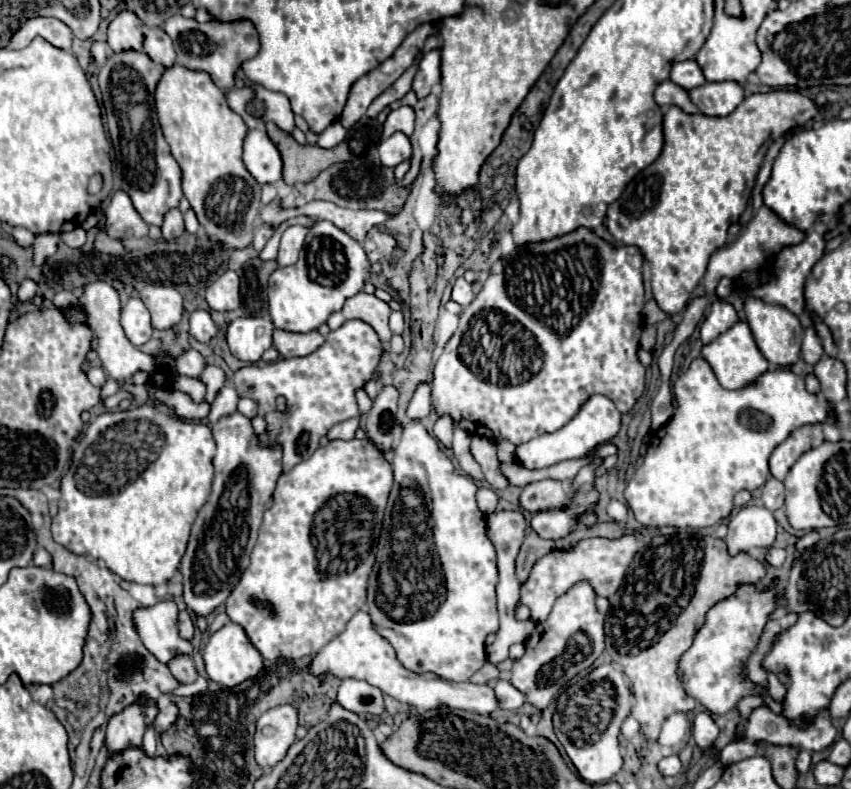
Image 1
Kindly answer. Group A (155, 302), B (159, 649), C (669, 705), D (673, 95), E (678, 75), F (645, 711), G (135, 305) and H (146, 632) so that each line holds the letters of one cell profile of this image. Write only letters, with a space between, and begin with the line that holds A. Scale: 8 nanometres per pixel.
A
B H
C F
D
E
G

